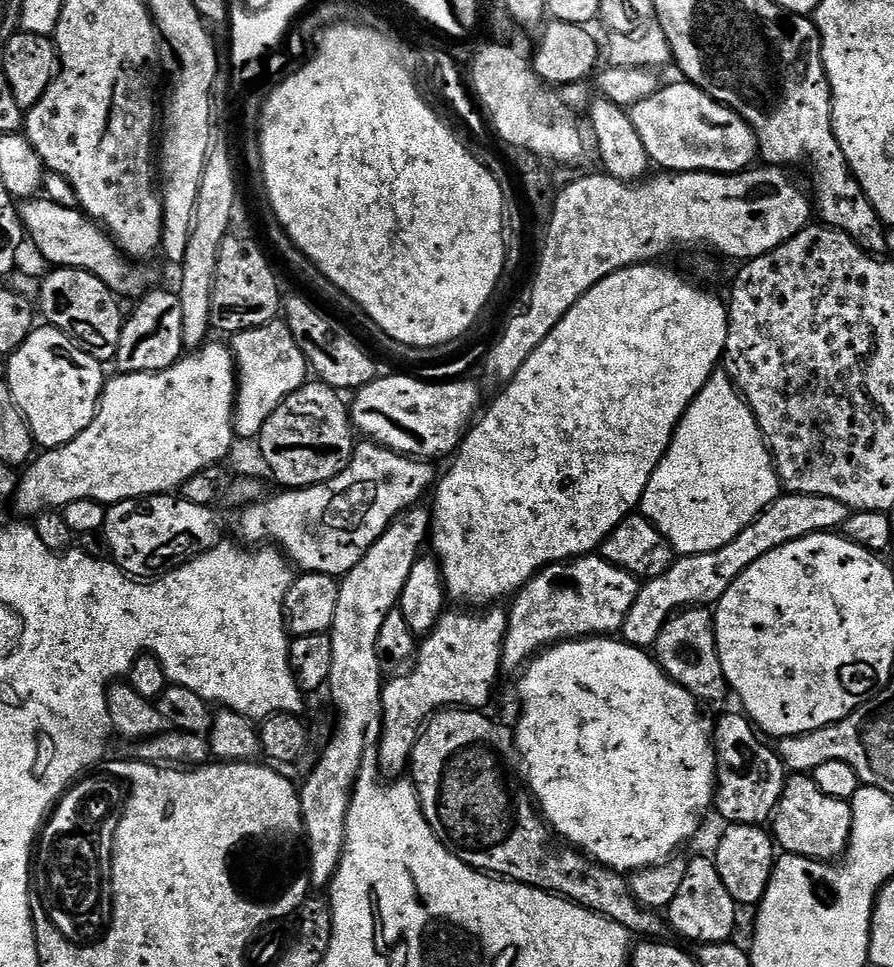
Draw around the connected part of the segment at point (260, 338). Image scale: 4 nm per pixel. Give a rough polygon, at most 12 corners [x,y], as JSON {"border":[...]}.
{"border":[[280,318],[235,333],[234,432],[256,438],[309,379]]}

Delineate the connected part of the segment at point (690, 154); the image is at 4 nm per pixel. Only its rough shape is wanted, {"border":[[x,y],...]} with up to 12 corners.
{"border":[[685,80],[630,108],[666,172],[745,171],[757,136]]}

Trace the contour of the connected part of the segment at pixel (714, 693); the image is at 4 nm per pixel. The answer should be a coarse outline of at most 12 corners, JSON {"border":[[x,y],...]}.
{"border":[[693,606],[671,616],[657,664],[691,696],[729,695],[714,616]]}

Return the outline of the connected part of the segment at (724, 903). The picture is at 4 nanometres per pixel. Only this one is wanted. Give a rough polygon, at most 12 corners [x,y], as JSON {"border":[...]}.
{"border":[[715,859],[687,861],[666,920],[696,946],[733,939],[736,899]]}

